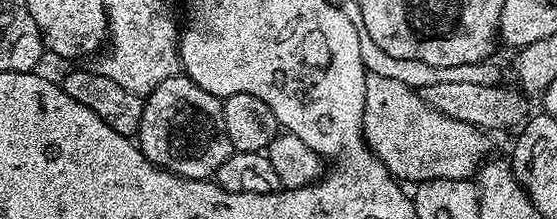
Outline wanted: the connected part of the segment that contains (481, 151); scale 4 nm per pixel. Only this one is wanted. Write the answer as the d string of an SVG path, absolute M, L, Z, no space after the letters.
M366 72L364 79L364 113L362 131L365 143L373 154L400 182L414 183L431 180L470 180L490 154L490 137L484 130L473 124L455 120L429 106L416 90L395 79Z

